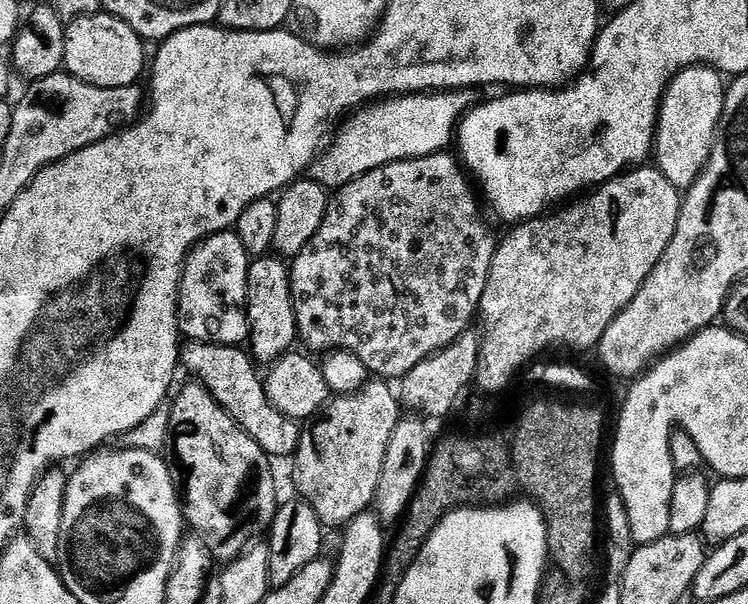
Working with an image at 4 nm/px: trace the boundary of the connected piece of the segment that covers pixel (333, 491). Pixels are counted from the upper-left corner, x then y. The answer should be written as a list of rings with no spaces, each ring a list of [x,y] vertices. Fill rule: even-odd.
[[[376,378],[365,384],[358,392],[337,395],[315,421],[317,424],[312,432],[312,448],[299,453],[299,456],[301,455],[300,492],[304,495],[301,497],[311,504],[325,529],[343,529],[356,516],[365,515],[375,501],[378,482],[382,478],[382,470],[386,462],[388,443],[396,427],[402,423],[402,416],[400,416],[402,400],[397,393],[397,397],[392,393],[392,388],[391,383]]]

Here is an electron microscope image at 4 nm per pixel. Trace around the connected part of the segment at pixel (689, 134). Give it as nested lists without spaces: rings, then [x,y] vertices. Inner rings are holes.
[[[711,66],[683,68],[668,85],[668,91],[660,102],[654,133],[654,164],[676,188],[691,188],[712,157],[712,145],[716,143],[724,113],[725,95],[725,77]]]

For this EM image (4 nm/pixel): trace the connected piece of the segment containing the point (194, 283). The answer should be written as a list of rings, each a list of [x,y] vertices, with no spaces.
[[[235,231],[218,232],[214,236],[198,244],[193,249],[192,255],[188,257],[184,266],[184,277],[180,280],[180,331],[189,341],[201,344],[227,344],[229,346],[240,346],[249,339],[250,325],[248,323],[248,265],[250,257],[246,246],[242,246],[239,236]]]

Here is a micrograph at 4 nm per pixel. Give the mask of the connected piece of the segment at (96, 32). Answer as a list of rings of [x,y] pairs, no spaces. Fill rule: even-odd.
[[[103,10],[77,15],[77,20],[64,30],[63,67],[69,76],[103,88],[131,88],[140,75],[145,75],[145,41],[126,22],[110,16]]]

